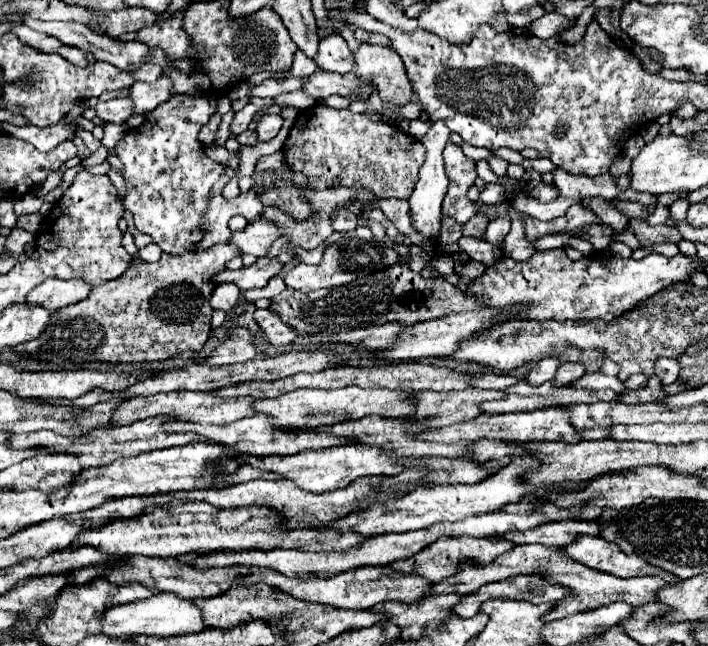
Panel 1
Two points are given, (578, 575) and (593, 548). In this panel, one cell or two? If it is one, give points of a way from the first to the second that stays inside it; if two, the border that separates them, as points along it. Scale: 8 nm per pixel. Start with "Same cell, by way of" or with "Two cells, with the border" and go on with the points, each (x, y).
Two cells, with the border (563, 550), (569, 559), (585, 564), (585, 567), (595, 568), (597, 571), (607, 572), (609, 575), (614, 575), (621, 579), (641, 576)

